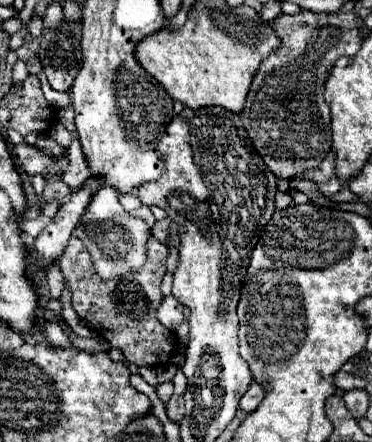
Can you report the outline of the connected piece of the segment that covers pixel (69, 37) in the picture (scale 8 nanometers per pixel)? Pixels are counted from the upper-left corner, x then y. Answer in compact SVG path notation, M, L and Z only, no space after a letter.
M81 21L59 23L39 41L39 59L55 91L67 91L81 69Z

